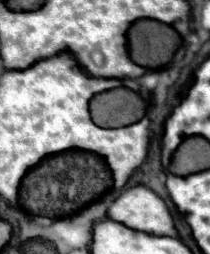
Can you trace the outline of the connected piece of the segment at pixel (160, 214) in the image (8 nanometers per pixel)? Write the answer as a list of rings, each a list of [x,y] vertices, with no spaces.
[[[136,185],[124,191],[108,209],[108,217],[150,235],[178,237],[174,219],[166,203],[148,187]]]

